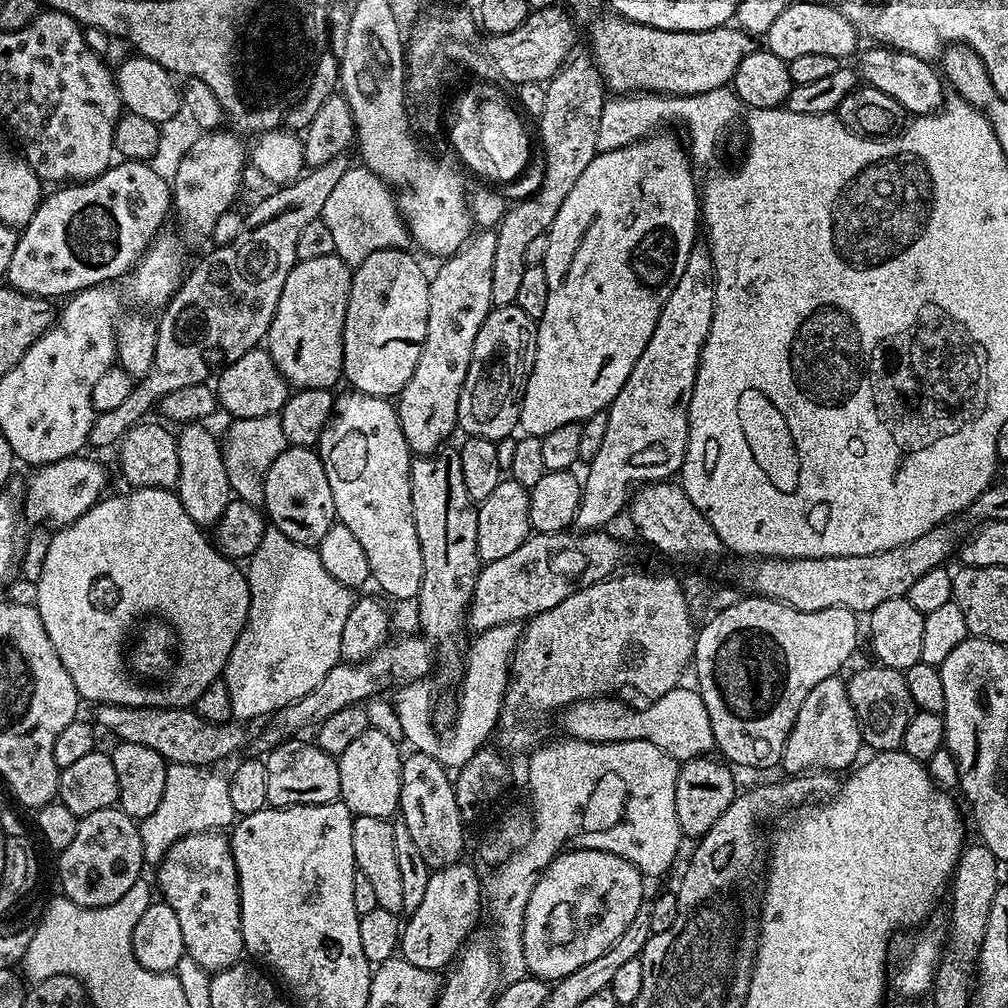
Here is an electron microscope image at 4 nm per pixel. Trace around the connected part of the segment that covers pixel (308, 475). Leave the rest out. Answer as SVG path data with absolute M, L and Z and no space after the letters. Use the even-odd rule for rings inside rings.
M289 446L284 453L275 458L264 478L265 500L263 511L270 521L271 527L280 535L290 538L290 542L301 544L307 548L316 548L323 542L333 524L337 523L334 510L334 494L330 494L330 478L326 478L326 470L320 461L319 451L310 448L294 448Z

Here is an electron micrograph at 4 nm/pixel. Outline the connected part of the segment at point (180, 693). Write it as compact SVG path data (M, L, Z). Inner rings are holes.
M132 488L128 490L125 496L105 495L96 501L94 507L86 510L86 514L79 516L72 524L57 527L52 532L52 541L49 544L49 550L46 551L45 561L42 564L41 577L34 584L34 590L36 590L34 607L42 618L42 626L46 628L46 634L50 638L58 658L62 658L62 666L66 666L66 674L70 674L70 678L74 678L76 692L85 701L92 700L91 703L93 705L117 704L118 706L134 706L135 708L192 708L195 705L198 694L202 694L202 690L206 690L206 686L210 686L210 682L221 679L226 662L230 658L230 650L234 650L234 642L240 637L244 629L244 623L248 621L250 590L246 589L244 592L216 592L216 556L219 551L209 537L208 540L204 537L204 532L205 529L201 525L196 524L194 518L190 518L190 514L186 514L186 509L182 507L182 502L176 496L175 491L166 488Z

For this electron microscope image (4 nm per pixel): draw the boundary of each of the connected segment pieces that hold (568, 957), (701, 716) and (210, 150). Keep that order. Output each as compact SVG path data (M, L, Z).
M575 848L572 852L556 856L540 875L538 886L534 886L534 894L530 894L530 902L526 902L522 946L526 950L529 973L545 982L555 982L563 976L574 974L578 966L586 966L586 962L602 958L602 954L606 954L606 950L610 950L614 942L622 938L622 930L626 930L626 926L630 926L630 922L634 922L641 912L645 903L644 884L645 877L635 866L626 862L626 858L618 858L618 854L610 854L606 850Z
M681 686L655 697L645 708L635 712L628 704L615 700L615 695L595 696L592 700L579 700L568 704L559 713L558 721L564 727L563 735L573 740L585 740L591 744L617 744L623 740L646 740L663 752L677 750L681 761L693 756L703 756L716 748L714 730L710 726L710 714L706 714L706 702L702 702L695 687Z
M208 130L198 137L184 152L184 157L176 164L176 173L171 173L172 206L174 220L180 227L178 236L185 245L207 241L221 214L233 207L232 202L240 190L240 179L246 166L246 144L232 132Z

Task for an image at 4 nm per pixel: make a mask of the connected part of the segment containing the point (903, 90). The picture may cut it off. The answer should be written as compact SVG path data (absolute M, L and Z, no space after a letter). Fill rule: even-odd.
M871 47L864 53L861 51L855 57L857 60L854 60L859 79L867 87L882 90L882 94L890 94L890 98L894 98L894 102L898 102L903 106L905 113L913 117L930 116L940 109L946 95L946 84L941 73L929 61L918 58L914 54L899 52L897 48Z

